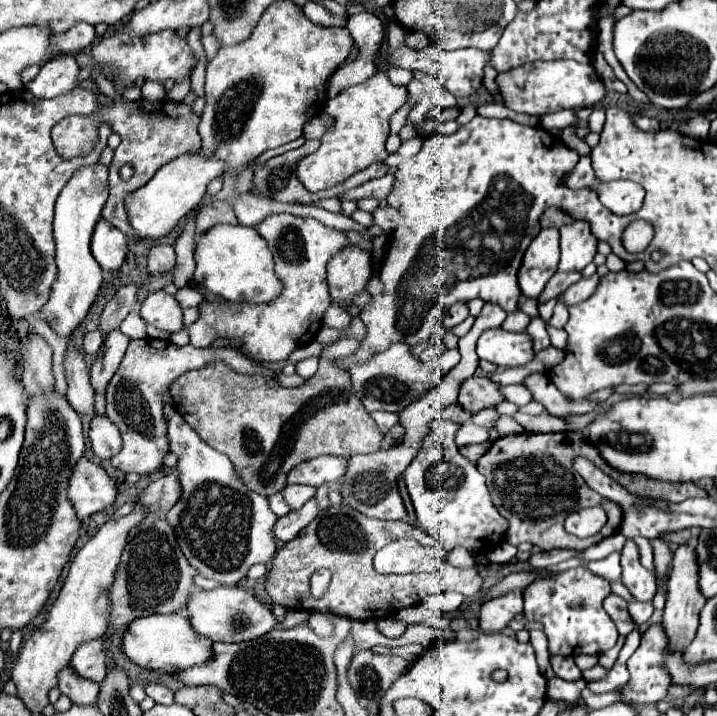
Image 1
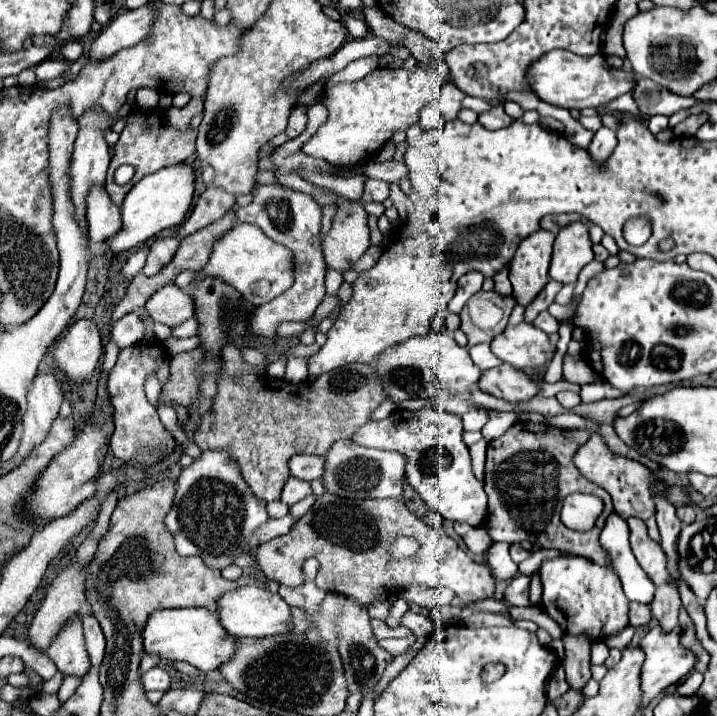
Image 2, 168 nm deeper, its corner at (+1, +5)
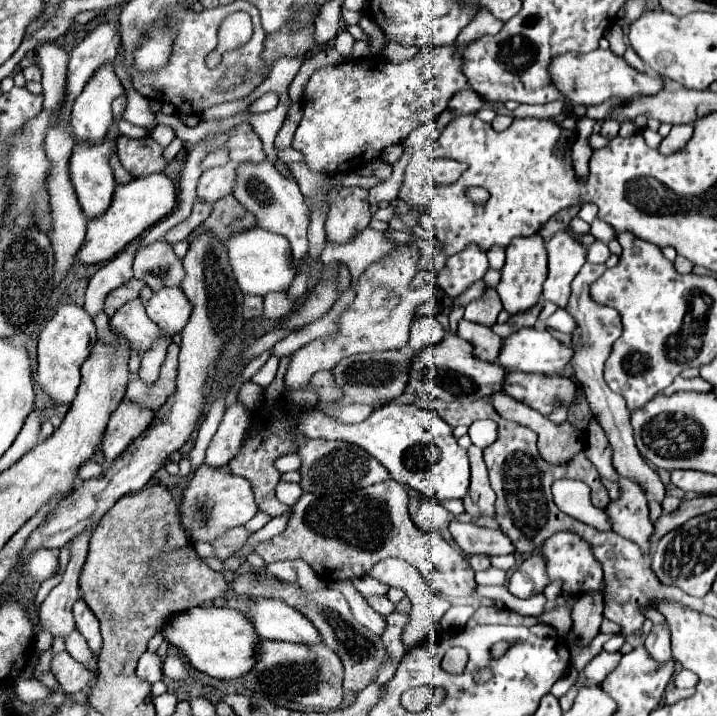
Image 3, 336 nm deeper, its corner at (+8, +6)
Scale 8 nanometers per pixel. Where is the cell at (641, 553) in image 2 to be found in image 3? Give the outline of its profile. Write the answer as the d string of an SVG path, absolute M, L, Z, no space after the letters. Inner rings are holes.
M620 479L622 497L606 507L612 527L624 539L634 541L646 557L652 553L652 533L654 527L648 519L648 505L642 487L630 479Z

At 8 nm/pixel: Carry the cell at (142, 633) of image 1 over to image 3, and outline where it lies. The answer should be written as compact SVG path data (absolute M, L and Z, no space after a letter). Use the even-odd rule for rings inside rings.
M192 607L172 617L172 621L164 623L162 629L164 639L178 647L178 651L190 661L190 665L216 679L236 679L246 675L256 657L258 635L252 623L236 609L226 607Z

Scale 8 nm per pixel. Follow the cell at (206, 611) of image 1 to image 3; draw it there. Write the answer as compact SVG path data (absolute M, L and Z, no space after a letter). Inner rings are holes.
M256 597L250 599L246 617L254 625L260 639L276 639L290 643L320 643L320 635L314 625L290 605L278 599Z

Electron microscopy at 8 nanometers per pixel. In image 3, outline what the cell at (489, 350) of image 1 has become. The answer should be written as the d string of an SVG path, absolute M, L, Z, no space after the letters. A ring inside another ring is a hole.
M520 329L502 339L498 363L508 371L556 375L572 359L572 347L564 347L546 329Z

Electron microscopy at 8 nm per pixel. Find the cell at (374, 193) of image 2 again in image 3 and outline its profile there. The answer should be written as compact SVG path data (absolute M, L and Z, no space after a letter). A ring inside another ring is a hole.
M404 150L400 160L393 166L392 177L368 191L370 193L368 199L372 205L376 205L380 201L392 201L398 197L398 189L403 183L405 168L409 163L411 152L412 150Z

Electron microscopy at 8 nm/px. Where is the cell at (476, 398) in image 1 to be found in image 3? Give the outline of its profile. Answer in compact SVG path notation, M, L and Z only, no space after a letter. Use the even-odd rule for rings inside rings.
M506 371L506 385L502 385L502 391L542 415L550 415L556 405L570 405L574 401L576 383L558 375L542 377L536 373Z

